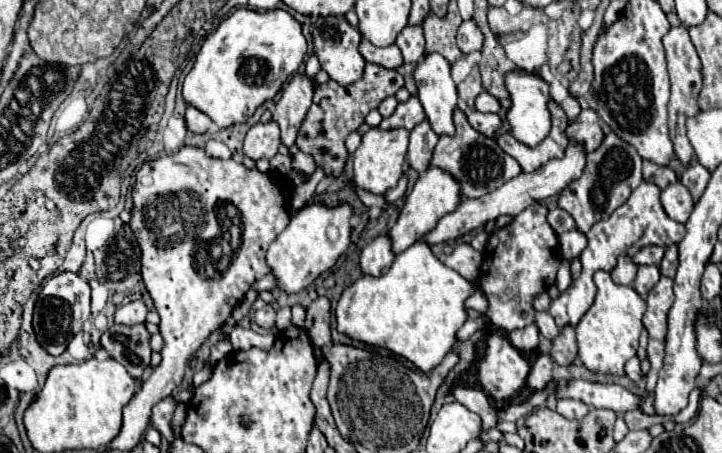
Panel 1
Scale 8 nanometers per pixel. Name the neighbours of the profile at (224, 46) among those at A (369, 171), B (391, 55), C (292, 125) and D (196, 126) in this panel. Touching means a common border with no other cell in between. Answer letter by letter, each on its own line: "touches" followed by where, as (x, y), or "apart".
A: apart
B: apart
C: touches (290, 76)
D: touches (203, 113)

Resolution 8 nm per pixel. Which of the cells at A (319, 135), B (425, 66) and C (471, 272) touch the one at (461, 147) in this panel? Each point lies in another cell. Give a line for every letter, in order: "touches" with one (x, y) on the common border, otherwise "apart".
A: apart
B: touches (454, 125)
C: apart

